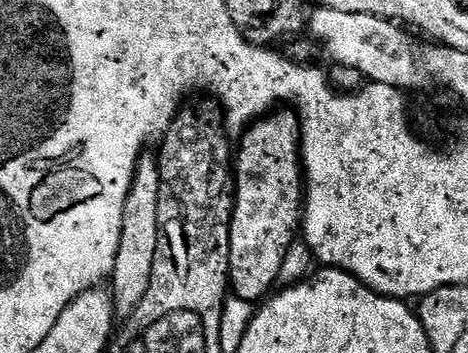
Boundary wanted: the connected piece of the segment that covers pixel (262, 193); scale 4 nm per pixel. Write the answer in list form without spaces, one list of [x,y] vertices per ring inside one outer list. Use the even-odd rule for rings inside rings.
[[[273,111],[268,115],[256,120],[244,133],[240,134],[241,150],[235,153],[235,200],[233,203],[233,221],[229,224],[229,288],[232,296],[238,302],[250,303],[257,301],[261,303],[274,292],[277,280],[279,279],[279,267],[283,267],[283,258],[287,256],[287,247],[291,247],[295,240],[295,234],[298,232],[303,216],[303,162],[301,159],[301,122],[298,114],[293,111],[281,113],[282,111]]]

